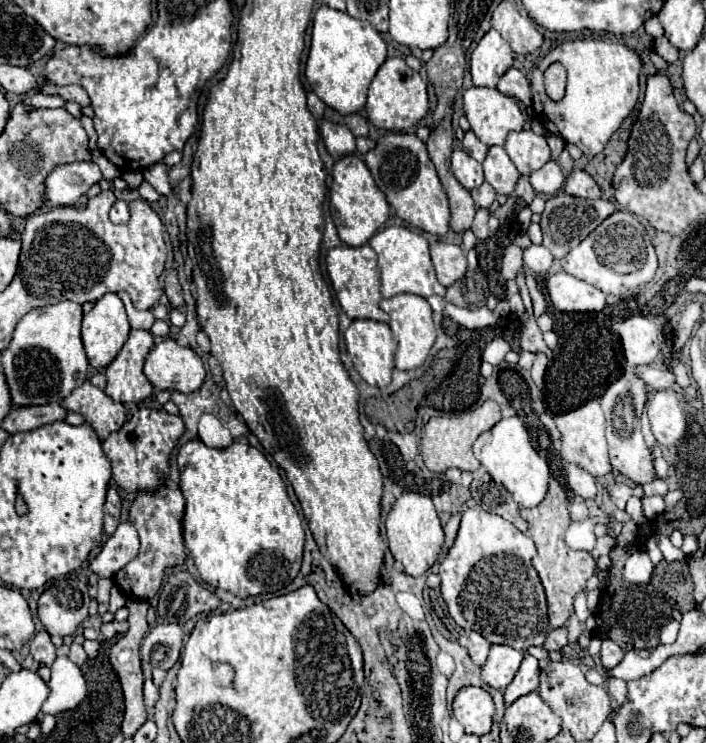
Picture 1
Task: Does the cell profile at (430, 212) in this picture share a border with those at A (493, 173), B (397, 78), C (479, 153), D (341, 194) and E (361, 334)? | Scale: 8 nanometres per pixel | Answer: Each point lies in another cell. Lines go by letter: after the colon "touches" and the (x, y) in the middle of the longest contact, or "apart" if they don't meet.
A: apart
B: touches (396, 130)
C: apart
D: touches (377, 185)
E: apart

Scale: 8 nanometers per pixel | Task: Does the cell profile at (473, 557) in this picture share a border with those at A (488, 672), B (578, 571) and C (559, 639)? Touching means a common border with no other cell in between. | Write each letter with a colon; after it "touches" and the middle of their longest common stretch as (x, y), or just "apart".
A: touches (510, 646)
B: touches (532, 557)
C: touches (545, 637)

